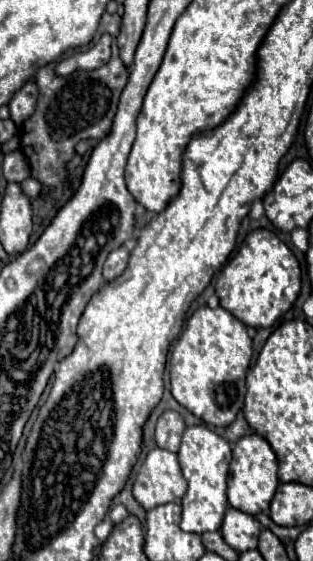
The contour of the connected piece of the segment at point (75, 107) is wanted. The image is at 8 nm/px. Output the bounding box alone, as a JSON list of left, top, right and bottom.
[21,44,129,188]

